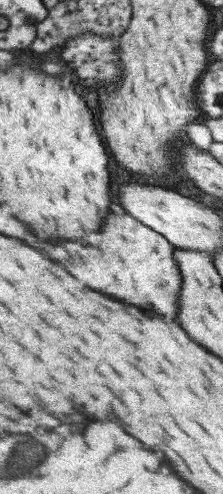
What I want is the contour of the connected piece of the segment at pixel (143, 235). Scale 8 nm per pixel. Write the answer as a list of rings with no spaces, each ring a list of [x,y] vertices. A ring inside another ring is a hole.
[[[110,212],[106,216],[106,224],[102,226],[98,246],[100,250],[108,250],[104,252],[104,264],[98,262],[92,264],[94,268],[78,268],[78,262],[74,262],[74,276],[94,290],[102,290],[114,298],[126,298],[122,302],[142,306],[144,310],[156,310],[166,318],[176,318],[183,278],[175,258],[175,246],[165,235],[130,214]]]

